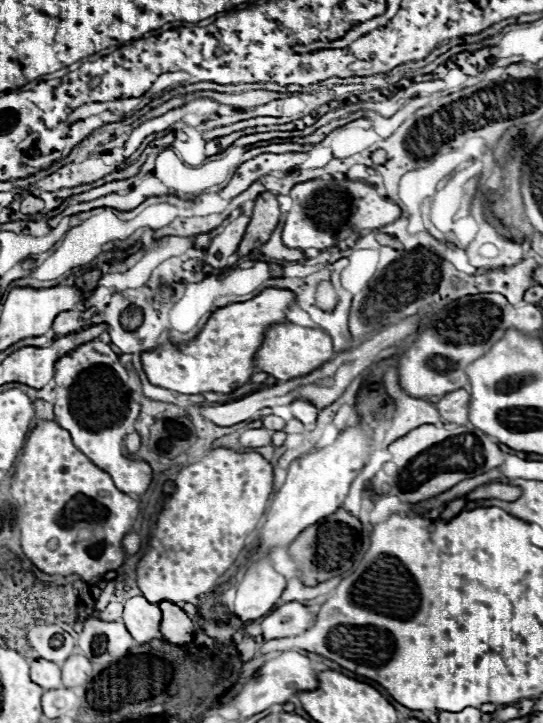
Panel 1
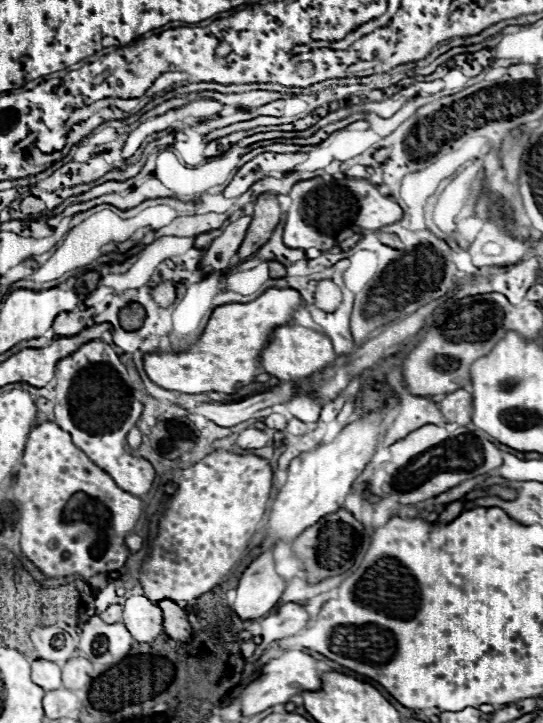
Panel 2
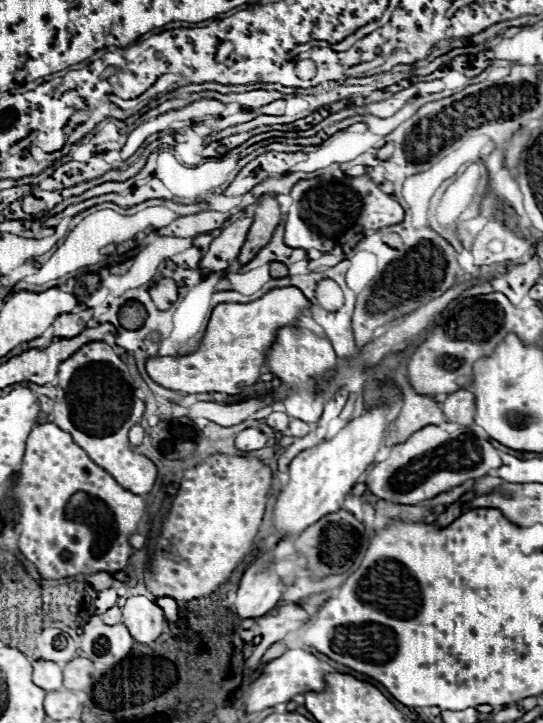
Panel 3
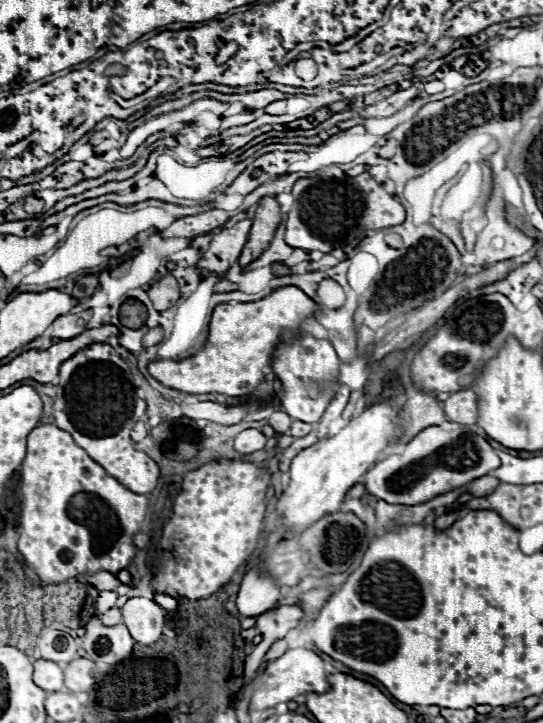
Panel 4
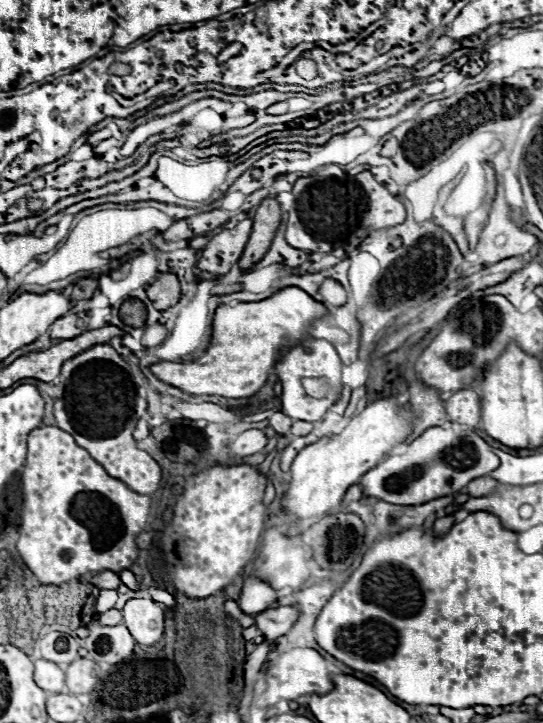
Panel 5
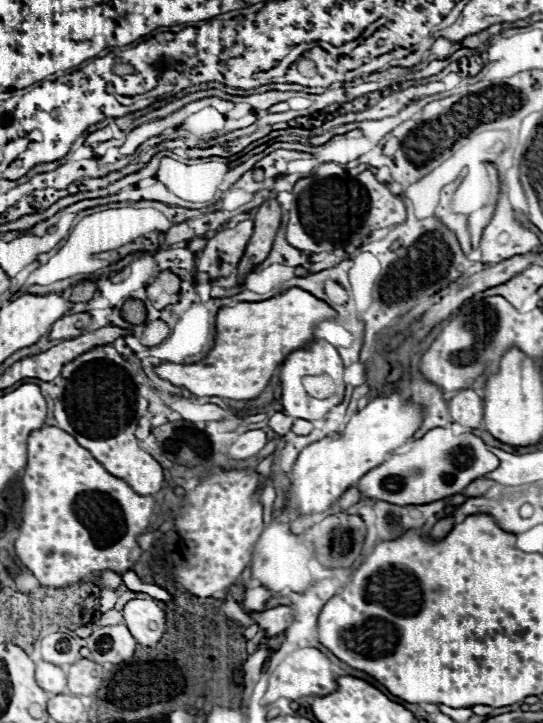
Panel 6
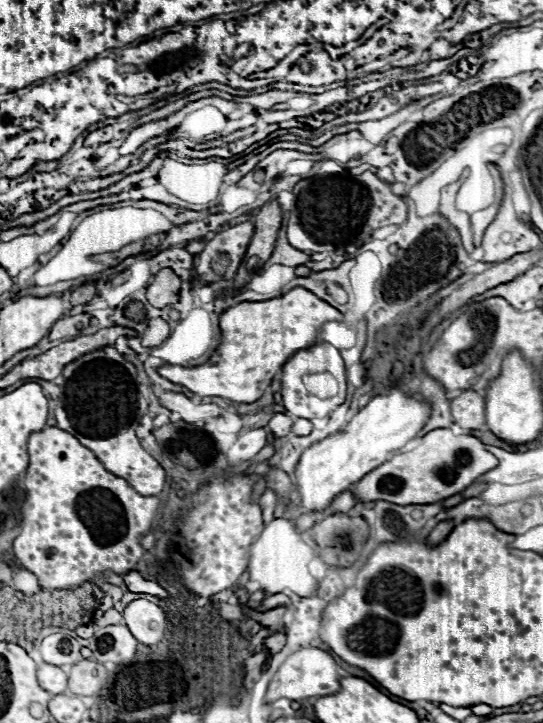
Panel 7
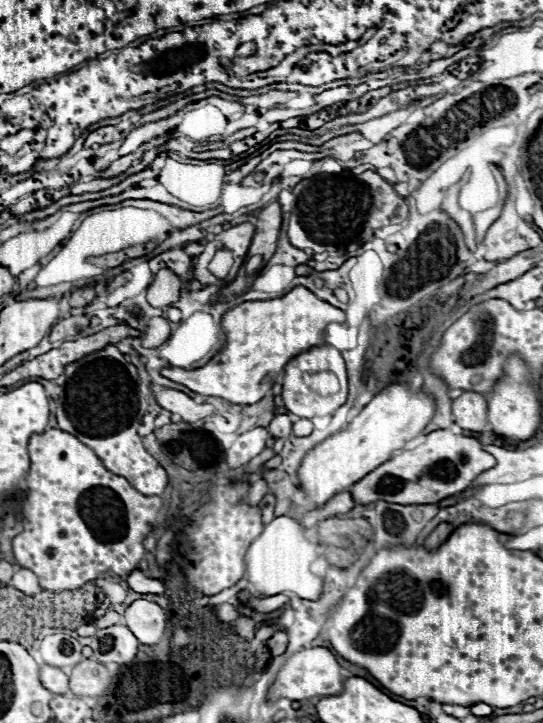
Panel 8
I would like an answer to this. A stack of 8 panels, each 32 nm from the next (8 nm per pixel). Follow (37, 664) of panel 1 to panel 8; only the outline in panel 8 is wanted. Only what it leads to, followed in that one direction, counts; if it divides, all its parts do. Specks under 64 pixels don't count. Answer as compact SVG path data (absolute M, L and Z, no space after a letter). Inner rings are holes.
M42 664L40 666L40 682L52 694L64 694L64 692L68 692L68 676L60 668L56 668L56 666Z

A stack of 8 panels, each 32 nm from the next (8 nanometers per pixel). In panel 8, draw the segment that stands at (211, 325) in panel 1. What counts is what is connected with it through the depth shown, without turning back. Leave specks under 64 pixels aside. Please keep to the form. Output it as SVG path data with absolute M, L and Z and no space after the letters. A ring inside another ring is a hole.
M294 288L282 298L242 302L228 310L224 316L224 328L228 328L228 340L224 348L202 368L186 370L168 366L160 374L172 382L184 384L200 396L218 396L232 404L256 404L272 388L272 378L284 372L288 360L314 346L324 344L324 328L330 322L346 322L342 310L320 300L308 288Z

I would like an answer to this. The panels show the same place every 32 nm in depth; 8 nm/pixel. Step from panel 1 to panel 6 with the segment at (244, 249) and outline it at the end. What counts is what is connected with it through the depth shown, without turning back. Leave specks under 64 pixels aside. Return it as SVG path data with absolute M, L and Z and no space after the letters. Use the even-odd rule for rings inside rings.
M270 198L258 208L254 216L254 232L238 264L240 278L244 278L254 264L264 262L268 252L272 250L272 242L278 232L278 226L280 226L280 204L274 198Z

